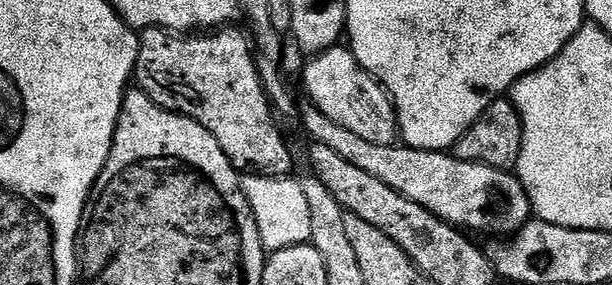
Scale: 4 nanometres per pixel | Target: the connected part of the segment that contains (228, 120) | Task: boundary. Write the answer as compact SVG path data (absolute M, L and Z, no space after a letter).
M225 26L208 34L174 34L163 28L144 29L139 36L141 45L135 80L141 83L138 84L140 91L147 93L161 108L202 124L213 135L215 142L219 142L223 154L227 154L234 168L245 174L285 178L292 173L289 171L293 168L293 156L261 85L250 37L242 32L236 32L233 26Z

